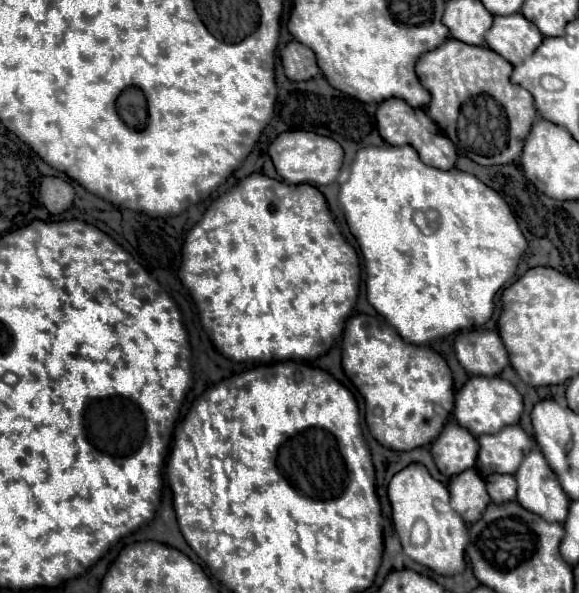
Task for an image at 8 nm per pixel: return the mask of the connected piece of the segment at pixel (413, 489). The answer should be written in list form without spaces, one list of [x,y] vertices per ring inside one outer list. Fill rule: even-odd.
[[[414,463],[414,465],[408,465],[406,469],[402,469],[400,473],[396,473],[392,477],[392,481],[388,483],[388,499],[392,503],[392,519],[394,519],[396,533],[400,535],[404,553],[410,559],[414,559],[420,565],[426,565],[428,569],[436,571],[438,575],[456,575],[456,573],[464,571],[464,567],[466,567],[464,549],[468,545],[468,529],[466,529],[464,521],[450,509],[448,489],[440,481],[432,479],[424,465]],[[418,519],[426,521],[426,525],[430,529],[430,539],[424,547],[412,547],[408,541],[410,529]]]

